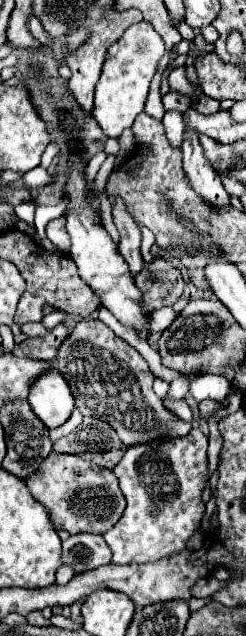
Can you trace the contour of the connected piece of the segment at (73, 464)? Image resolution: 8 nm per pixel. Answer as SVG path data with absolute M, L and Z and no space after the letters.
M53 452L49 458L43 460L39 474L31 476L33 478L27 478L25 484L33 498L49 510L57 530L67 530L69 534L105 534L109 528L117 524L125 510L125 498L119 490L119 482L113 476L113 472L85 462L79 456Z

